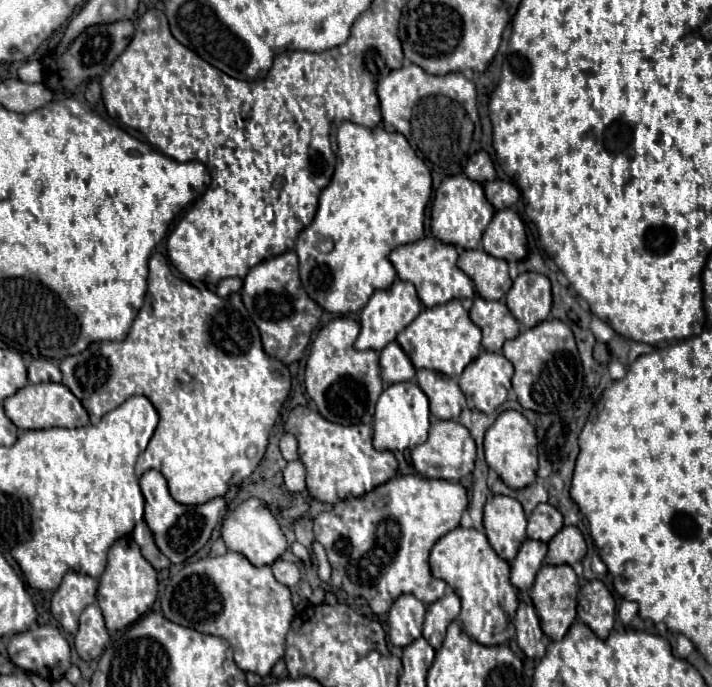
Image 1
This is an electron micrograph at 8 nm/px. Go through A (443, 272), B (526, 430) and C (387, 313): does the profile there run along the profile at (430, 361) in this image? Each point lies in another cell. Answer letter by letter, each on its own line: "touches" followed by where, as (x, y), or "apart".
A: touches (442, 303)
B: apart
C: touches (408, 324)

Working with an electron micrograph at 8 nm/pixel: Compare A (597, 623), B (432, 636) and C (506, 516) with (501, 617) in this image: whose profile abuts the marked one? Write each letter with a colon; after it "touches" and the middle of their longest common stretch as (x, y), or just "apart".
A: apart
B: touches (459, 598)
C: touches (494, 549)

